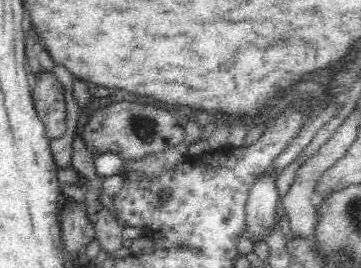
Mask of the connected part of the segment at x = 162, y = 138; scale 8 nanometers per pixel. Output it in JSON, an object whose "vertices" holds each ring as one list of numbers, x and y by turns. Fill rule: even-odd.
{"vertices":[[123,100,95,110,89,116,81,138,89,153,111,152,127,160,139,160,184,143,188,119,179,112,169,112,153,104]]}

